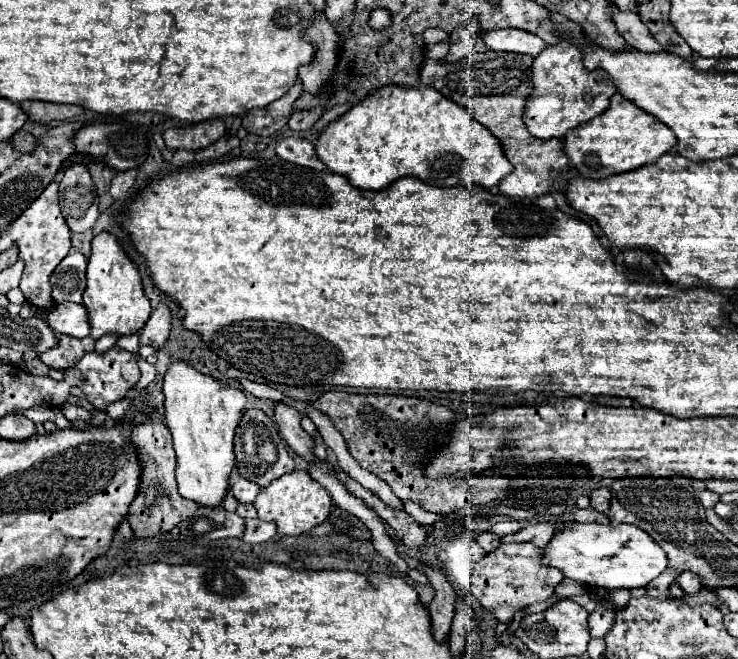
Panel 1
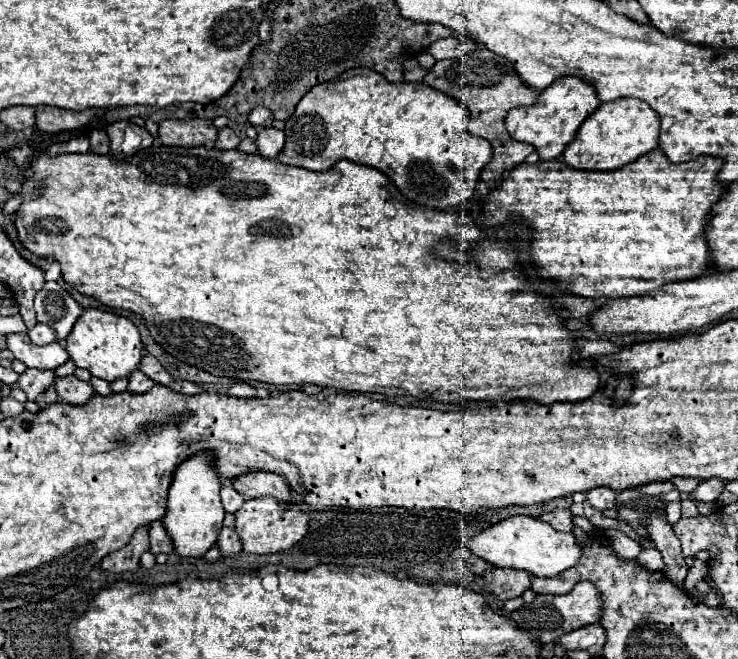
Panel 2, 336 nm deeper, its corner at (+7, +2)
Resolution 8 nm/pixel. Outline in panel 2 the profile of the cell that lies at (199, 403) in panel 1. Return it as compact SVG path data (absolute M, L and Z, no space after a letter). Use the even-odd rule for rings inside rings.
M197 453L177 467L169 489L169 505L167 515L163 517L163 527L179 557L203 557L215 545L225 517L219 489L221 477L215 473L211 453Z

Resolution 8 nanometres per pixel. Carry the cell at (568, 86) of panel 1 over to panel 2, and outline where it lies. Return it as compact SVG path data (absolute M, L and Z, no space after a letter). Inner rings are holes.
M561 77L543 93L539 93L537 103L531 107L515 107L505 117L505 127L515 141L523 141L535 147L541 161L557 159L563 149L575 139L579 125L601 105L593 87L589 87L579 77Z

